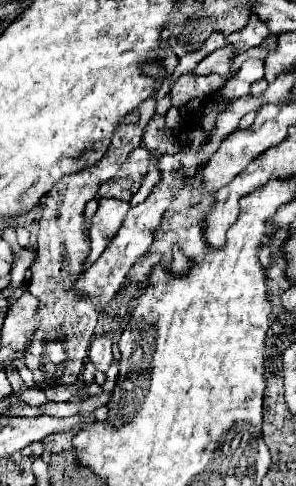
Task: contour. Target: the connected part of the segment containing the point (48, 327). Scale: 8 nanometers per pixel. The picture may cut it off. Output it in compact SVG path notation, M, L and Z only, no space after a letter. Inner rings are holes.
M135 113L127 115L127 121L123 121L123 125L119 125L119 129L113 133L111 149L107 151L103 161L99 161L99 165L93 165L93 169L85 169L83 173L63 177L43 199L43 215L39 221L37 237L37 261L31 267L29 285L29 293L39 299L39 325L31 335L31 341L27 341L27 349L23 351L23 361L33 373L35 387L41 391L45 391L47 387L73 385L83 371L83 361L87 357L87 349L99 319L99 313L93 303L85 299L85 295L79 295L75 291L75 283L85 271L83 263L91 251L91 237L89 231L85 231L83 209L87 201L95 199L101 183L109 181L117 173L119 163L113 163L119 161L123 154L122 148L117 147L139 145L139 141L135 139L143 135L143 129L139 125L133 125L133 117ZM113 149L116 149L114 154Z

